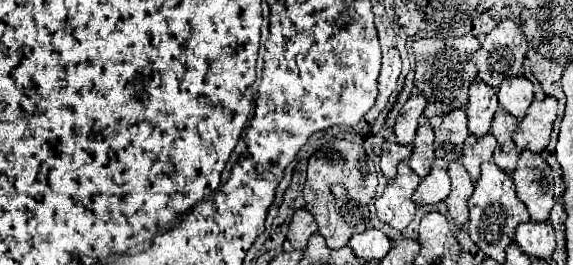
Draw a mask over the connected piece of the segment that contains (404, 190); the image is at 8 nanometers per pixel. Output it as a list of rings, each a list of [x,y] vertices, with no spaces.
[[[400,162],[398,166],[398,176],[386,186],[382,196],[374,202],[376,206],[376,216],[402,232],[408,228],[408,224],[414,218],[416,206],[412,202],[412,194],[416,186],[420,184],[420,178],[410,170],[406,162]]]

